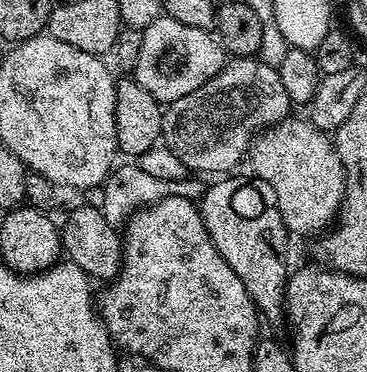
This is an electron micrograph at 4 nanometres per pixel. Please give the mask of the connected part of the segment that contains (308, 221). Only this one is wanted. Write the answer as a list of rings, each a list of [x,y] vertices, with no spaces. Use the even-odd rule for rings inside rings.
[[[285,119],[274,126],[275,132],[280,132],[280,141],[272,142],[268,135],[257,136],[256,140],[252,142],[252,148],[248,151],[247,160],[252,161],[252,169],[256,172],[253,174],[259,180],[270,183],[270,187],[274,187],[276,206],[289,234],[316,233],[315,235],[320,235],[337,220],[340,204],[344,202],[342,159],[338,159],[338,151],[329,134],[314,127],[311,120],[292,120]]]

